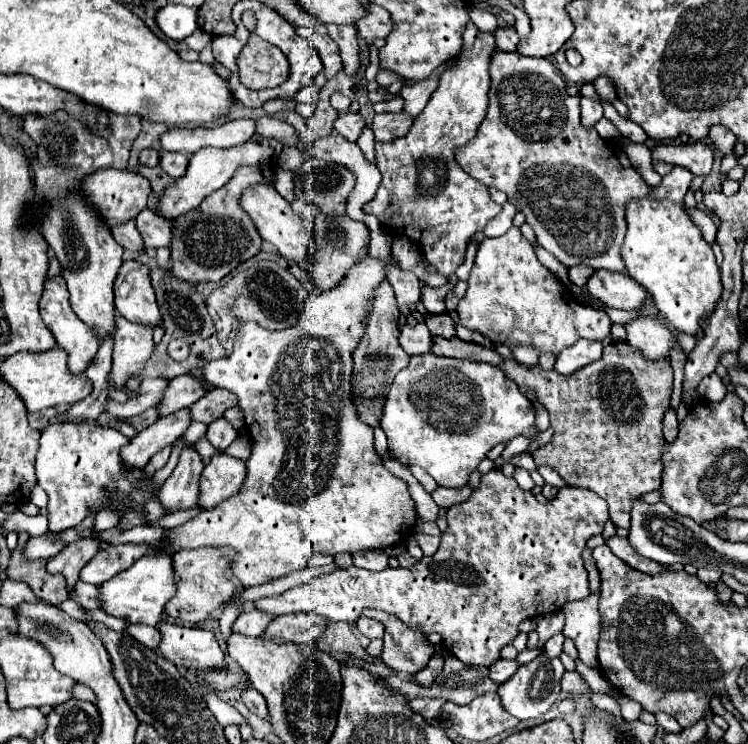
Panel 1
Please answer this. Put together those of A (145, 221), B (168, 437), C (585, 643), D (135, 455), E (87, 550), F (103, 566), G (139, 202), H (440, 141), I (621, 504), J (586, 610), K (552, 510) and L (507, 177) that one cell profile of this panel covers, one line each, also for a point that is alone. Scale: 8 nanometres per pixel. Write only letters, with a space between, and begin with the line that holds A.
A
B D
C J
E
F
G
H
I
K
L

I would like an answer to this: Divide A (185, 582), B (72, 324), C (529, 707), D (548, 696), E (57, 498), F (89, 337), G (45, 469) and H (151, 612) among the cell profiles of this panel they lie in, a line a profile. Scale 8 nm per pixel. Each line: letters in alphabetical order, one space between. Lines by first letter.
A
B F
C D
E G
H

